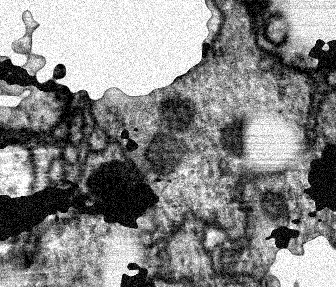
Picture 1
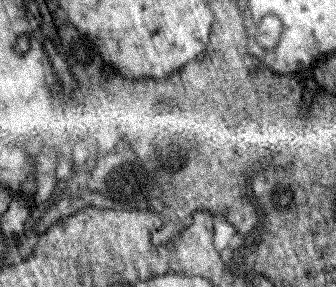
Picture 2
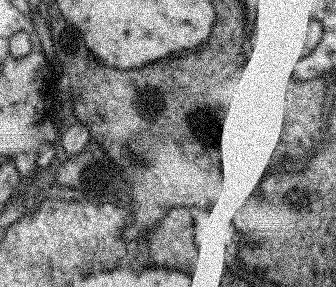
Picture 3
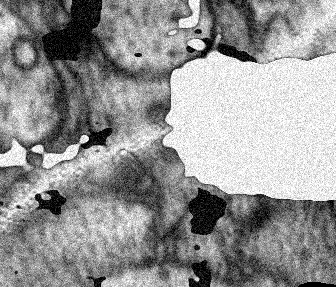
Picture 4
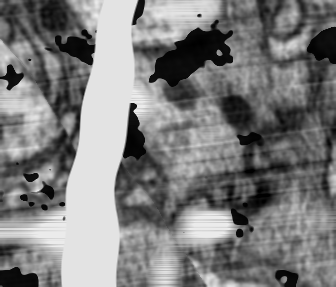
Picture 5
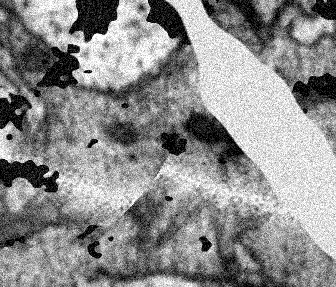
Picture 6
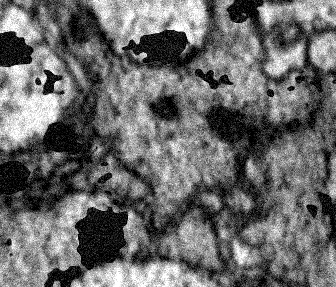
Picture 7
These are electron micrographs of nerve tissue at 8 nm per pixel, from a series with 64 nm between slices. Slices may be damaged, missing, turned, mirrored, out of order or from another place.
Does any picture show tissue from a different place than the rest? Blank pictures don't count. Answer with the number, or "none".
none

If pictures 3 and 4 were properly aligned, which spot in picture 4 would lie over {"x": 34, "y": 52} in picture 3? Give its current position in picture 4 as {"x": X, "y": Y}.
{"x": 40, "y": 60}

